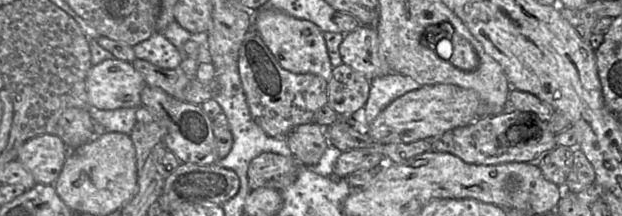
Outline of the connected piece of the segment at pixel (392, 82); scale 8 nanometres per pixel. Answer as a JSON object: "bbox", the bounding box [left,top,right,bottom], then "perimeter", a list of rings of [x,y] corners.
{"bbox":[350,73,420,134],"perimeter":[[[398,73],[371,79],[368,99],[359,116],[350,116],[351,122],[359,133],[366,134],[367,127],[384,108],[405,93],[420,87],[409,76]]]}

